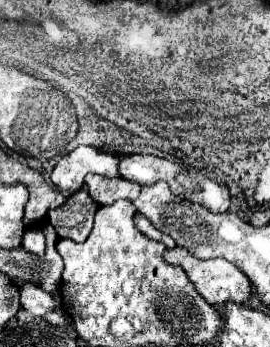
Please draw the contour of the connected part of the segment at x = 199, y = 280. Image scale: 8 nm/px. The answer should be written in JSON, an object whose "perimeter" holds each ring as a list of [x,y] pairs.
{"perimeter":[[[174,247],[174,249],[168,249],[164,253],[164,259],[172,265],[180,265],[190,283],[196,287],[196,291],[210,303],[210,305],[224,305],[226,301],[234,301],[234,303],[246,303],[248,297],[250,297],[250,281],[248,277],[232,263],[228,263],[226,259],[208,259],[208,261],[202,261],[202,259],[196,259],[192,253],[188,253],[186,247]]]}

